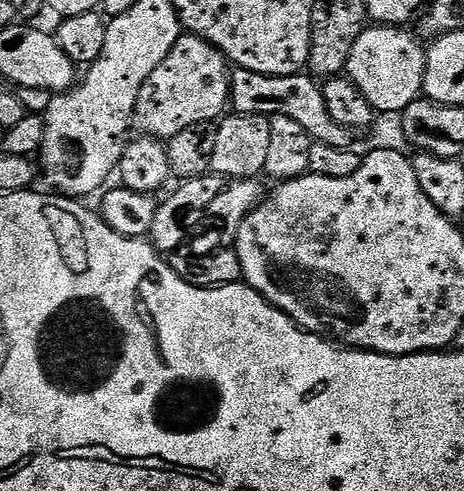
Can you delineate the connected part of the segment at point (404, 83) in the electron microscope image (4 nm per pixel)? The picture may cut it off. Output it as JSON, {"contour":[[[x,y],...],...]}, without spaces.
{"contour":[[[377,23],[363,28],[346,64],[345,76],[350,77],[360,91],[364,91],[364,99],[368,99],[379,114],[401,114],[412,102],[419,100],[422,93],[426,49],[421,45],[423,42],[417,36],[414,38],[408,30],[406,27]]]}

